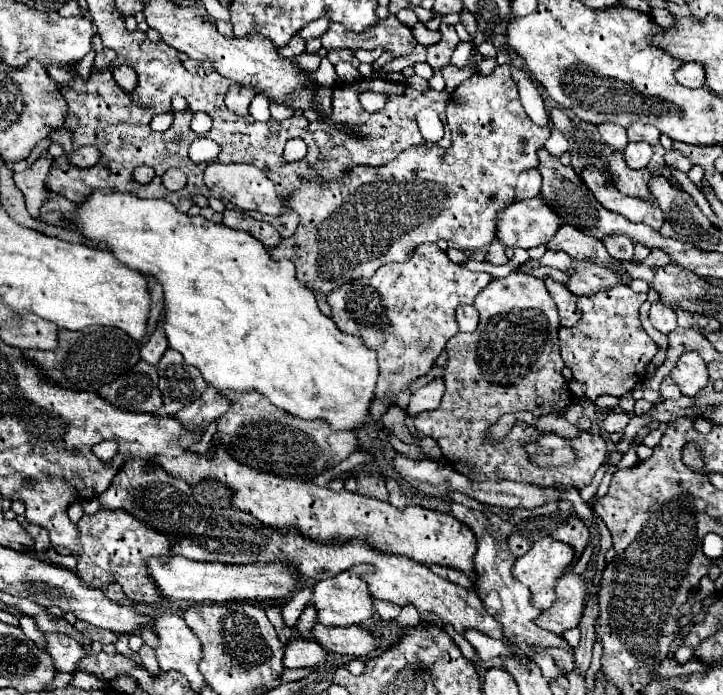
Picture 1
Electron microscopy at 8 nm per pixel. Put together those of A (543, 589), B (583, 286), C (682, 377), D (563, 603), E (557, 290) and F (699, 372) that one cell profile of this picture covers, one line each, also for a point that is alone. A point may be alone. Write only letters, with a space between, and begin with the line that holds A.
A
B
C F
D
E

